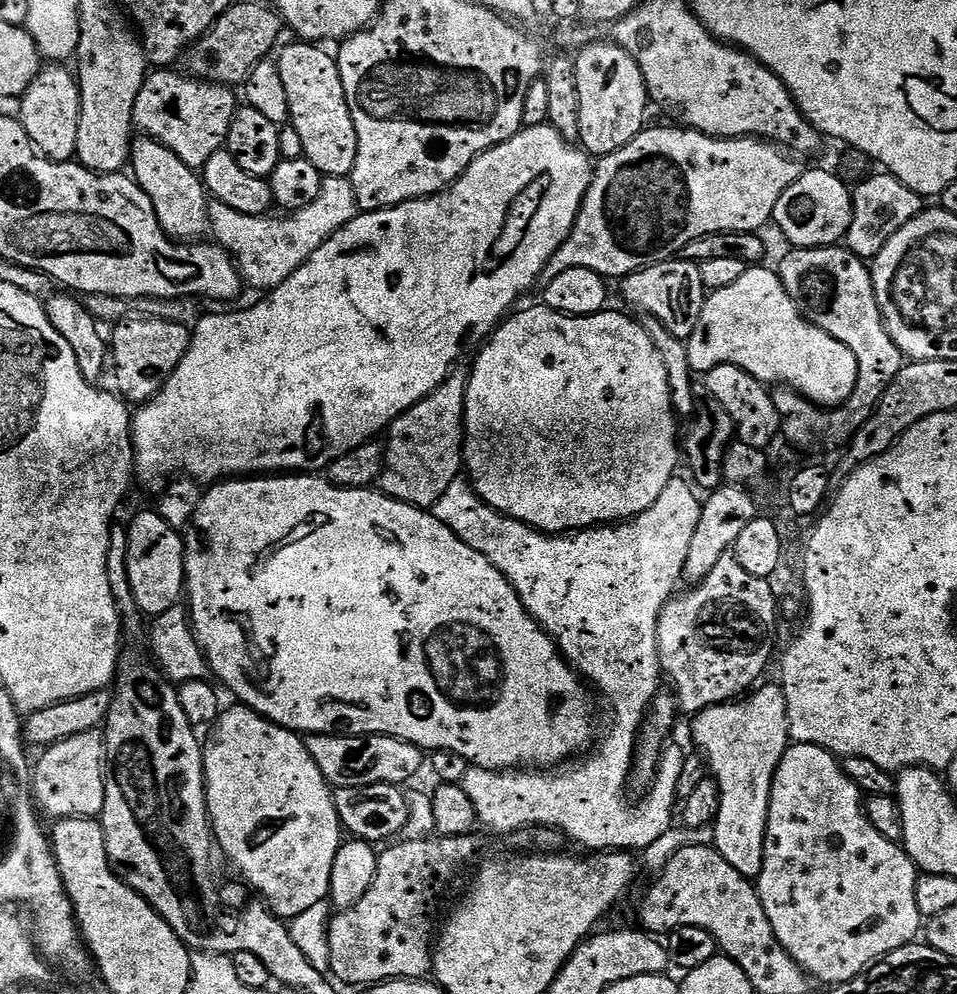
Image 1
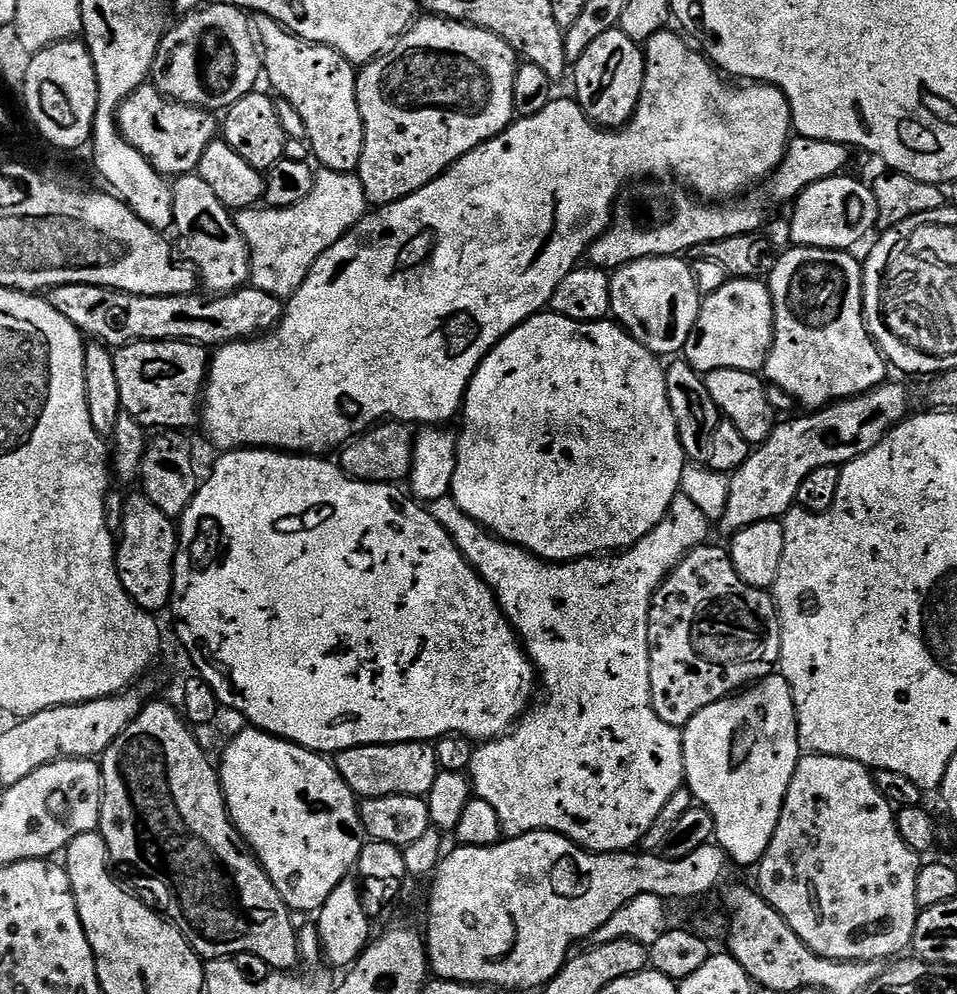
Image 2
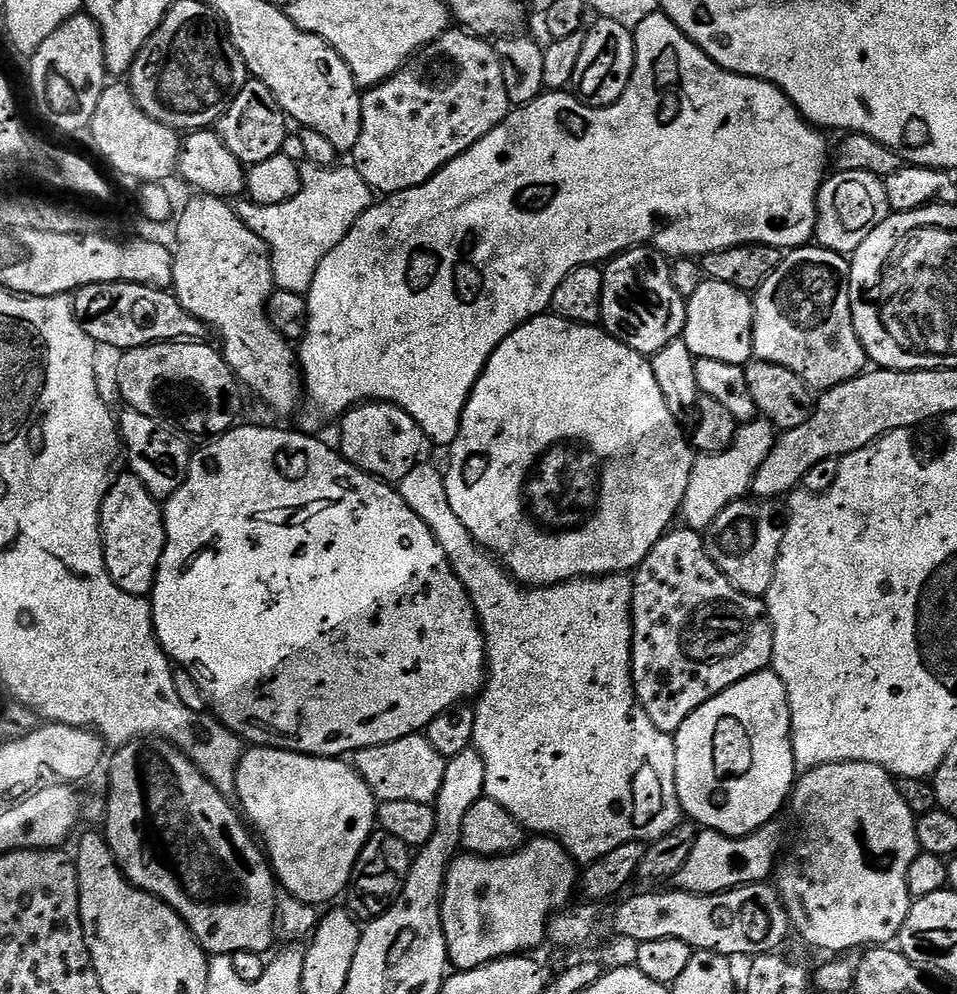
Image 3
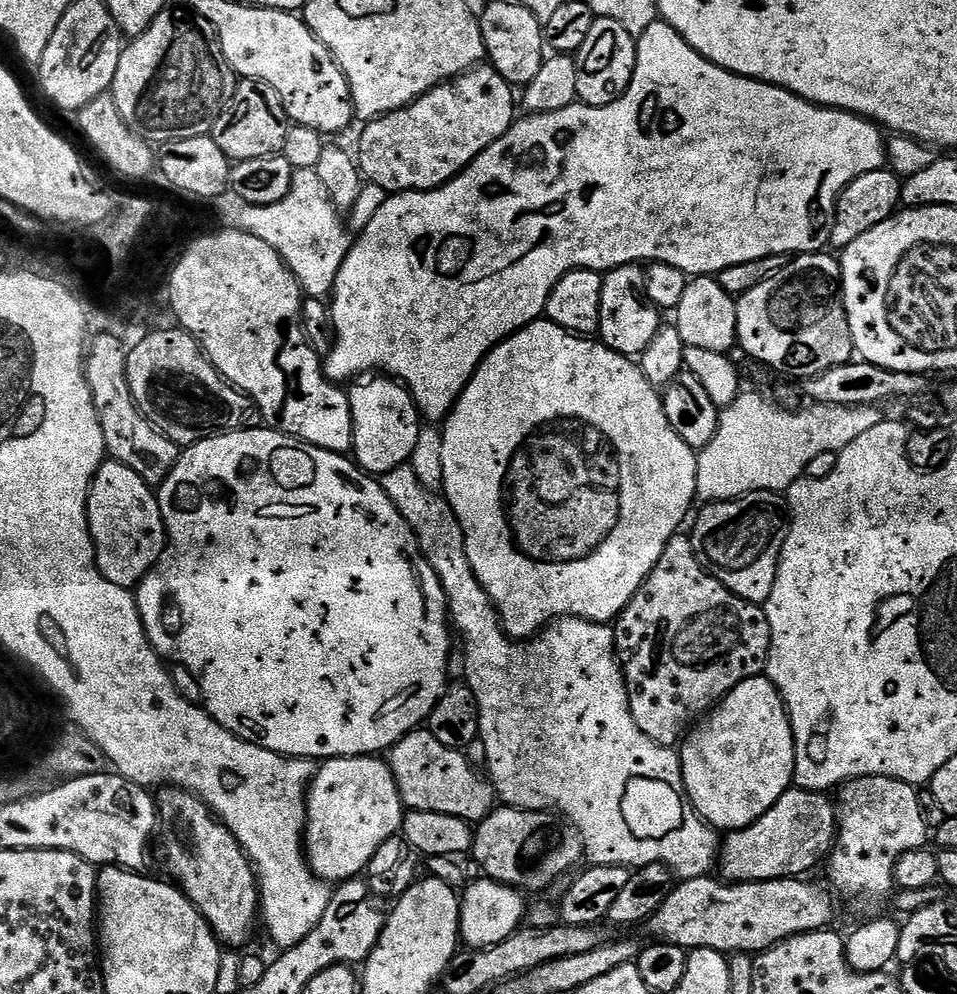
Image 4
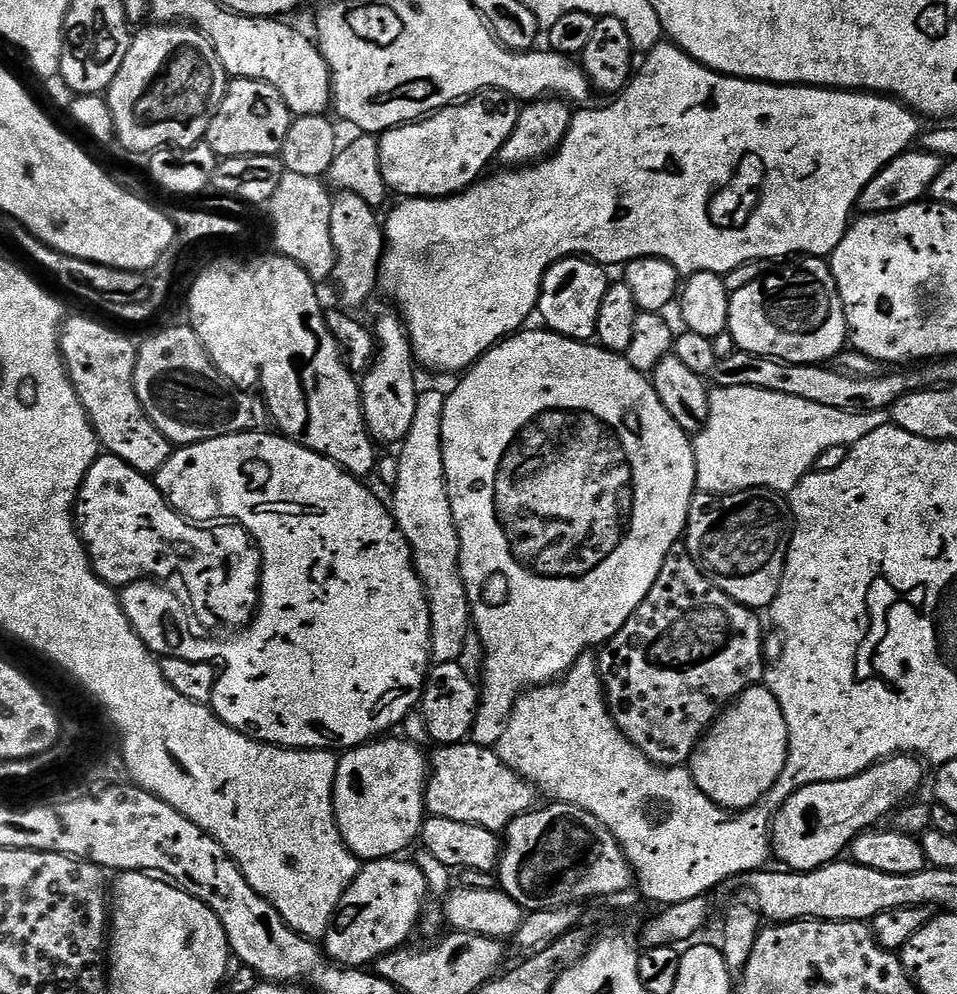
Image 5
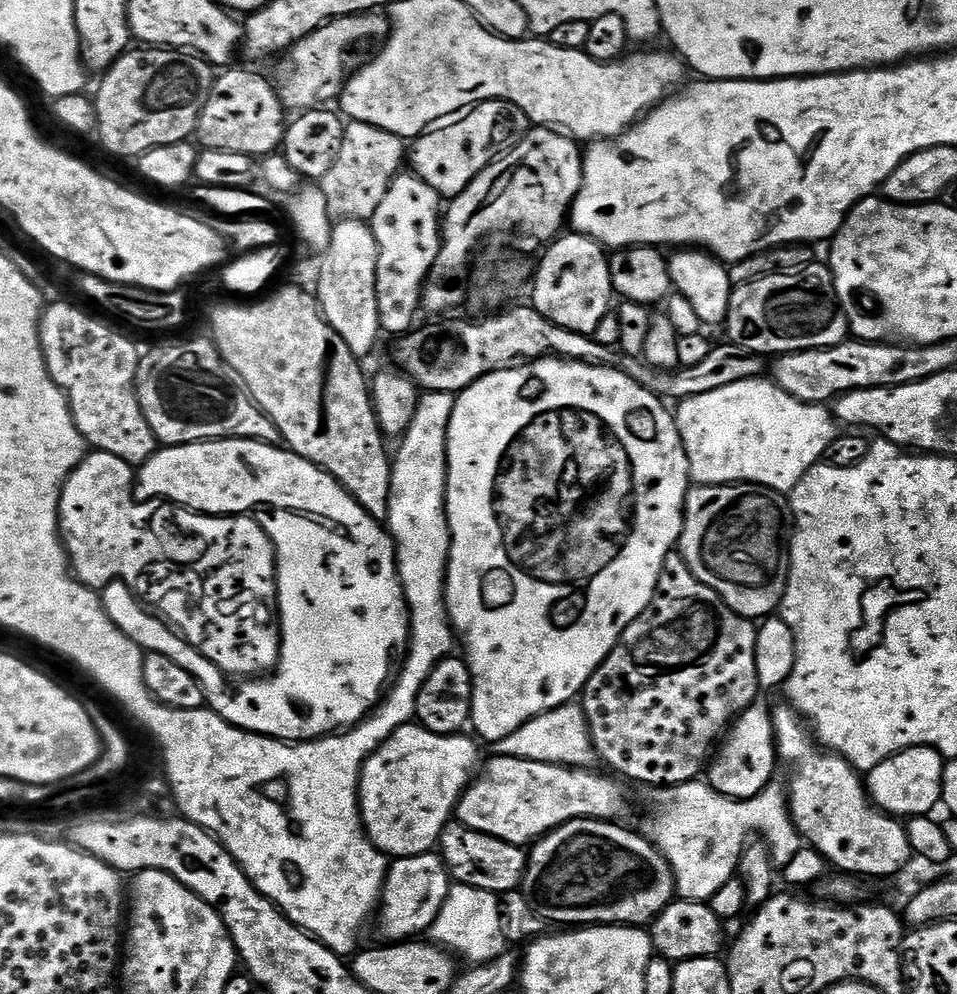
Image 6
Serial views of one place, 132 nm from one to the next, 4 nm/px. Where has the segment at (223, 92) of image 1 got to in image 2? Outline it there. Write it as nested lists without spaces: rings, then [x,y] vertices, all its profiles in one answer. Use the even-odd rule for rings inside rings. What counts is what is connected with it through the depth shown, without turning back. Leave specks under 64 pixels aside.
[[[146,82],[125,97],[116,111],[116,125],[120,133],[165,178],[175,178],[195,173],[200,167],[202,154],[210,142],[217,139],[218,120],[207,108],[195,108],[169,100],[154,85]]]

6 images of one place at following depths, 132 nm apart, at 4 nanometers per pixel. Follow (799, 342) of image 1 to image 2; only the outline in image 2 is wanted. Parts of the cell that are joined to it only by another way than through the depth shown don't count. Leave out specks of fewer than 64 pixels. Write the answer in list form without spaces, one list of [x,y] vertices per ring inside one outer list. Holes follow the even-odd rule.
[[[729,279],[717,292],[707,293],[700,313],[686,338],[683,359],[696,372],[707,374],[719,368],[759,373],[772,347],[772,295],[763,279]]]

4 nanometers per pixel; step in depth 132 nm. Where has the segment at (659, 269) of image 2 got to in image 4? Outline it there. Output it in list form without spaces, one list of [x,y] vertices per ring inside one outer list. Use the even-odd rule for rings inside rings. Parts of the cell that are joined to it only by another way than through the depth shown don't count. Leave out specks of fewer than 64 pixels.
[[[639,263],[613,268],[604,276],[598,336],[608,348],[629,358],[639,357],[662,327],[660,316],[661,309],[648,296],[648,273]]]

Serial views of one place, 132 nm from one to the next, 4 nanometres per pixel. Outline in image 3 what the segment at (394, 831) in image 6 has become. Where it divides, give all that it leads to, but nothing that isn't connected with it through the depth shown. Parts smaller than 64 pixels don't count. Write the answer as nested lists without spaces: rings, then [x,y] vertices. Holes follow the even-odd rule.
[[[263,746],[249,747],[240,757],[240,765],[236,771],[236,790],[234,796],[238,801],[239,807],[242,809],[243,815],[250,821],[251,827],[255,829],[258,836],[258,831],[260,831],[261,837],[259,836],[259,839],[266,849],[268,863],[272,865],[272,870],[279,887],[283,889],[287,895],[293,896],[295,900],[300,900],[304,904],[311,904],[313,906],[321,906],[320,904],[326,903],[327,900],[334,899],[339,892],[341,895],[341,893],[347,889],[348,882],[352,878],[354,866],[358,862],[358,854],[366,846],[366,842],[372,837],[372,833],[378,824],[376,819],[376,809],[378,807],[376,795],[370,790],[370,786],[366,786],[366,782],[358,775],[355,767],[344,758],[303,756],[300,752],[287,752],[281,748],[265,748]]]

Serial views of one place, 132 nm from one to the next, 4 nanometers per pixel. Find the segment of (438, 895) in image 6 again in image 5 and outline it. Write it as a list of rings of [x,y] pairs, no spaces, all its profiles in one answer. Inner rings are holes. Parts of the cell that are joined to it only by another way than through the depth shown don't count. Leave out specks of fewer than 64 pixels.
[[[408,858],[367,861],[346,894],[342,894],[340,906],[332,917],[332,925],[322,937],[322,951],[331,963],[345,968],[363,969],[365,966],[375,965],[387,952],[403,949],[409,943],[408,935],[415,930],[416,923],[424,912],[424,903],[428,900],[428,876],[418,865],[404,859]]]

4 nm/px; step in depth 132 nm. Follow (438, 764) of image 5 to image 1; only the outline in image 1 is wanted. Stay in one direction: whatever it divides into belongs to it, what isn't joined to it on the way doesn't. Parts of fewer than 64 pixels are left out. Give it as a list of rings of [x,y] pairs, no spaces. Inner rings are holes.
[[[339,734],[334,736],[309,735],[306,740],[310,758],[322,770],[322,774],[328,779],[329,785],[336,788],[349,788],[350,786],[374,786],[375,784],[394,784],[404,786],[407,780],[412,780],[420,772],[420,767],[425,767],[425,753],[416,744],[405,740],[399,740],[393,736],[357,736],[349,738]]]

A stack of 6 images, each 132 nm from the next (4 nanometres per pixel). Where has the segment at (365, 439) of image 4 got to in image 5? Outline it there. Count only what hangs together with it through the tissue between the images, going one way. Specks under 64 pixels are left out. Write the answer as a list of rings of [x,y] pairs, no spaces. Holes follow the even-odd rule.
[[[395,311],[392,312],[378,317],[376,328],[374,324],[378,351],[368,365],[368,371],[363,373],[359,385],[360,408],[364,412],[364,421],[373,441],[396,446],[404,441],[406,434],[410,434],[410,426],[414,426],[414,410],[418,406],[418,368],[412,355],[408,326]]]

